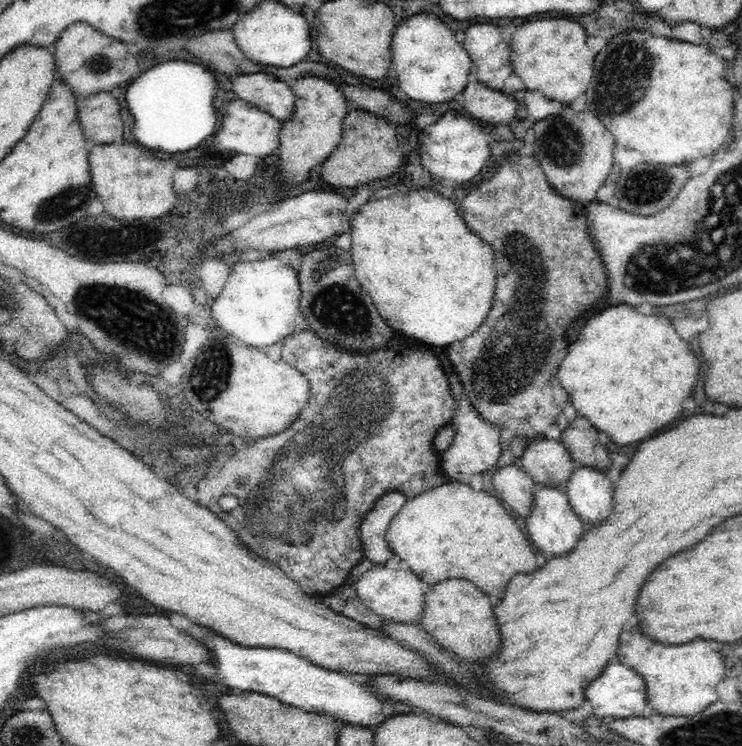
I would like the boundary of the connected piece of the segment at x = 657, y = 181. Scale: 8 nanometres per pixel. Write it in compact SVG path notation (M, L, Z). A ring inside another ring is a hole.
M642 163L630 172L622 172L616 182L616 198L618 209L628 210L631 215L652 216L664 210L676 198L681 188L685 186L688 172L685 165L666 165Z

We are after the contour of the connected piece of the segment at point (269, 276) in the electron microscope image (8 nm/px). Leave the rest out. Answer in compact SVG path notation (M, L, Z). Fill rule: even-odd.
M270 257L238 258L220 295L213 300L212 318L228 334L250 346L277 346L290 332L299 312L301 285L298 272Z

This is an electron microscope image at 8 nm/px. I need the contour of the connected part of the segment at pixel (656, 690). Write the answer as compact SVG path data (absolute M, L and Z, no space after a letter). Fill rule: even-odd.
M630 624L624 628L619 637L616 656L620 663L642 675L643 682L646 683L647 705L654 711L654 714L674 717L694 716L698 715L698 712L704 712L706 708L719 700L716 688L722 682L726 670L724 670L722 656L712 650L709 640L698 638L686 644L664 645L651 642L648 638L642 638L642 632L637 628L636 630L630 628Z

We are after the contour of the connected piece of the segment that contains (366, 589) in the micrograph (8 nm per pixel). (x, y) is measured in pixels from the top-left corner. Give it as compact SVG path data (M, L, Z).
M372 565L354 582L354 588L362 604L385 620L401 621L404 624L419 624L419 612L423 606L426 584L410 569L395 570L385 565Z

